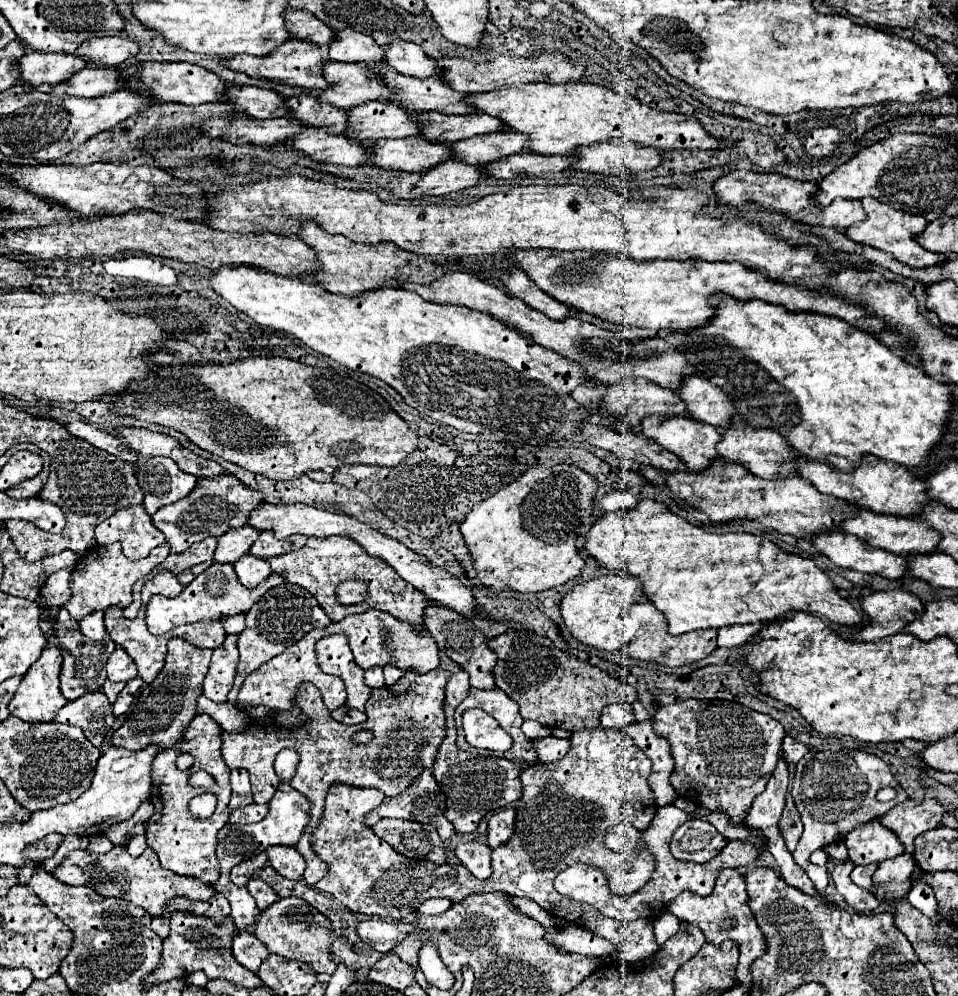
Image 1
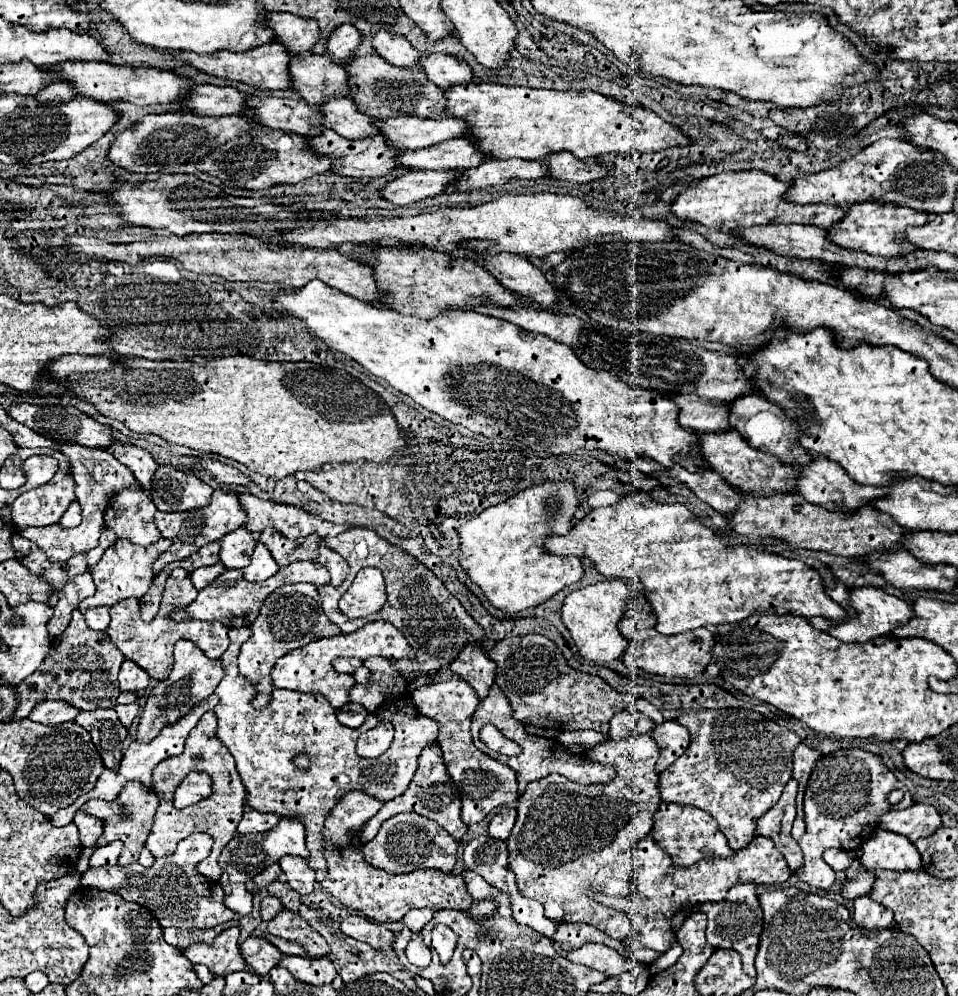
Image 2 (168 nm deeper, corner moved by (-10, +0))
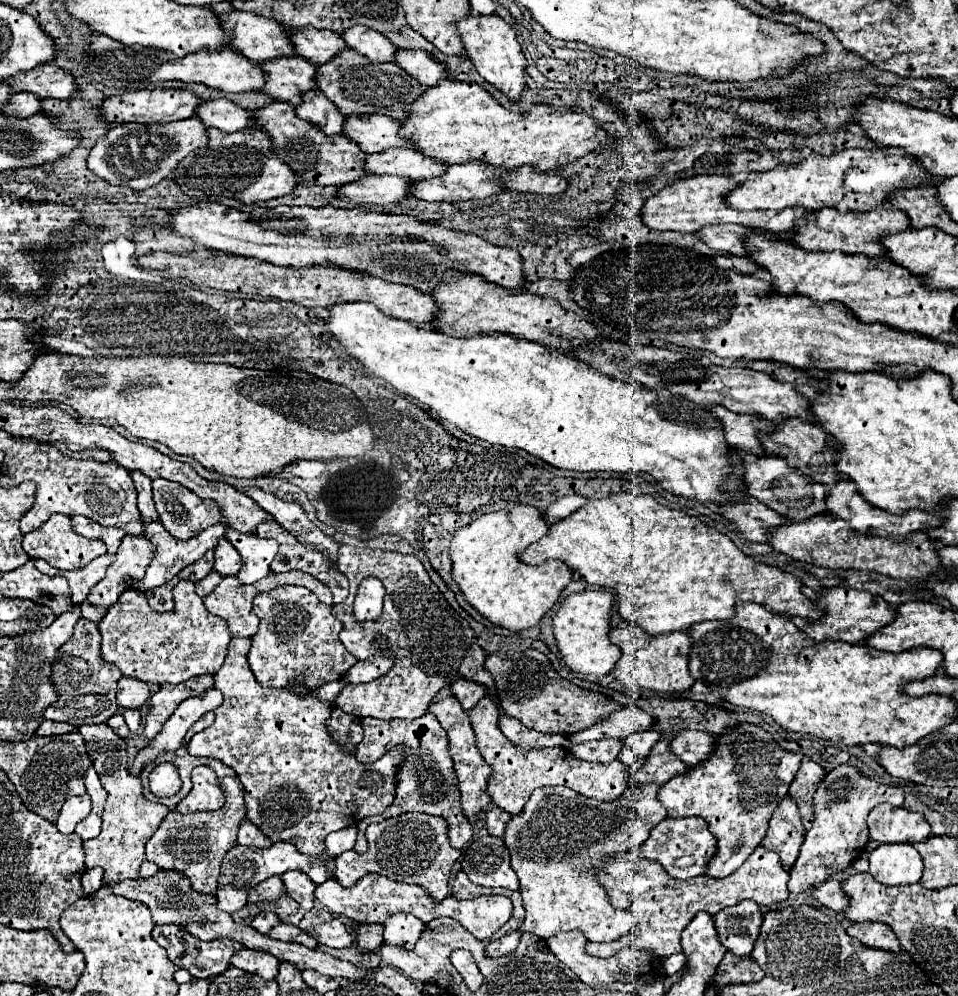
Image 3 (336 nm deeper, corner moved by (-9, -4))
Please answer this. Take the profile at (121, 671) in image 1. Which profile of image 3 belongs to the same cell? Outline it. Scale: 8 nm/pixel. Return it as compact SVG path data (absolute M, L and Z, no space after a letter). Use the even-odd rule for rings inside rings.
M122 677L118 681L118 693L116 701L124 709L140 709L150 699L148 685L142 681L134 681L130 677Z

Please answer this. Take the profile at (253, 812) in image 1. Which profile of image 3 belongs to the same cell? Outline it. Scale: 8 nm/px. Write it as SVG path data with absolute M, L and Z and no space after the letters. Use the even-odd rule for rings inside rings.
M244 821L238 831L238 845L250 845L250 847L262 849L262 847L270 847L272 841L266 835L262 835L262 831L256 825L252 825L250 821Z

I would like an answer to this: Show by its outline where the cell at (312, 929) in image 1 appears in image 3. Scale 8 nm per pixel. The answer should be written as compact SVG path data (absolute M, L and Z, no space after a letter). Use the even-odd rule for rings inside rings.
M280 923L280 925L272 927L268 935L272 939L278 939L278 941L292 941L292 943L300 943L300 945L306 945L306 947L312 947L312 949L316 949L316 945L318 945L308 933L304 933L302 929L294 927L290 923Z

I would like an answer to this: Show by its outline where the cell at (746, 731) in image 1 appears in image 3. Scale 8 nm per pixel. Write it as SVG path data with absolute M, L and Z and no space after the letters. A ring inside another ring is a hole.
M738 725L718 737L718 749L710 761L662 785L658 799L664 803L670 817L698 815L708 823L716 837L718 847L716 855L708 861L708 877L728 877L762 843L768 821L788 793L788 787L800 769L800 761L800 753L780 749L774 737L762 727Z

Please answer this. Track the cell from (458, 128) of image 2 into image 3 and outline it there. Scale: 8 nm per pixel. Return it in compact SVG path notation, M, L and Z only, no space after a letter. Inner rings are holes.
M350 115L344 121L342 133L364 153L380 153L390 147L410 147L410 141L398 137L398 129L400 123L386 115Z

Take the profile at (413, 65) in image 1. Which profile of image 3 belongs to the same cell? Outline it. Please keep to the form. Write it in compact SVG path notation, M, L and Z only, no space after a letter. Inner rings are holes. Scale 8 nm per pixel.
M354 25L352 29L346 29L342 33L342 39L350 49L370 61L394 61L396 47L390 45L390 41L386 41L386 37L382 37L378 31L372 31L364 25Z

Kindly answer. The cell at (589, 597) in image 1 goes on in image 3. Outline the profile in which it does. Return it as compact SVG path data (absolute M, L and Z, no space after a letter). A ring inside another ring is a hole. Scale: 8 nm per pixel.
M604 589L596 591L582 591L566 597L560 609L554 615L554 637L560 649L564 663L578 673L584 675L606 675L614 669L616 661L620 659L620 649L610 643L610 609L614 597Z

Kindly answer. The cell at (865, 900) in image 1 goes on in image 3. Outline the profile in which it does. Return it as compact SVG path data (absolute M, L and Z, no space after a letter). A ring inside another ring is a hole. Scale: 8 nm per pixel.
M852 923L846 933L854 939L858 939L862 945L870 949L882 949L882 951L892 951L900 953L898 939L894 937L894 931L888 925L882 923Z

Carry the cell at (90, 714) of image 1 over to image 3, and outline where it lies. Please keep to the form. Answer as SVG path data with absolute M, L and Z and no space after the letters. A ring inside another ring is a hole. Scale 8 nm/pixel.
M106 723L100 725L82 725L78 733L84 739L86 753L92 759L92 765L98 771L102 787L108 791L104 815L102 815L102 831L98 837L84 841L86 867L104 869L104 883L118 883L124 879L138 879L138 869L144 861L144 845L158 829L160 821L166 817L168 809L162 803L150 803L142 795L140 779L128 773L126 765L126 743L120 739Z

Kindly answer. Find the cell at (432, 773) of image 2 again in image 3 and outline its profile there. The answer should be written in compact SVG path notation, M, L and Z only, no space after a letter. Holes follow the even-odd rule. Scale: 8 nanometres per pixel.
M426 713L426 715L422 715L418 719L410 719L410 721L404 721L404 719L382 721L382 719L374 719L374 717L364 717L364 719L360 719L360 725L364 729L364 739L356 747L356 759L360 763L378 761L380 757L384 757L384 753L388 753L392 749L392 745L404 747L404 763L396 771L394 803L386 809L386 813L376 815L376 817L366 817L364 821L360 821L356 825L358 827L358 841L356 841L354 851L358 851L358 853L368 851L364 831L370 823L380 823L388 817L396 817L396 815L402 815L408 811L420 811L420 813L444 817L448 821L450 845L460 851L464 847L464 843L470 841L470 837L472 837L472 825L460 807L456 773L454 773L452 757L448 753L448 735L442 729L442 725L438 723L438 719L432 713Z

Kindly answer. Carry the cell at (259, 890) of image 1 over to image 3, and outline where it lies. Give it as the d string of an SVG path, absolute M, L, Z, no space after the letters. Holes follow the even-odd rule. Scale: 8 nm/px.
M260 913L254 917L254 921L250 923L258 933L268 933L272 927L276 927L280 923L280 919L274 913Z

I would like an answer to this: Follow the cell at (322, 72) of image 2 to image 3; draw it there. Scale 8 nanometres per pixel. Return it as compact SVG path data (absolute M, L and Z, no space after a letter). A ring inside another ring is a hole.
M294 55L294 57L278 57L260 63L266 73L266 85L262 93L272 97L274 101L286 101L298 105L302 99L302 91L314 89L314 69L316 65Z

